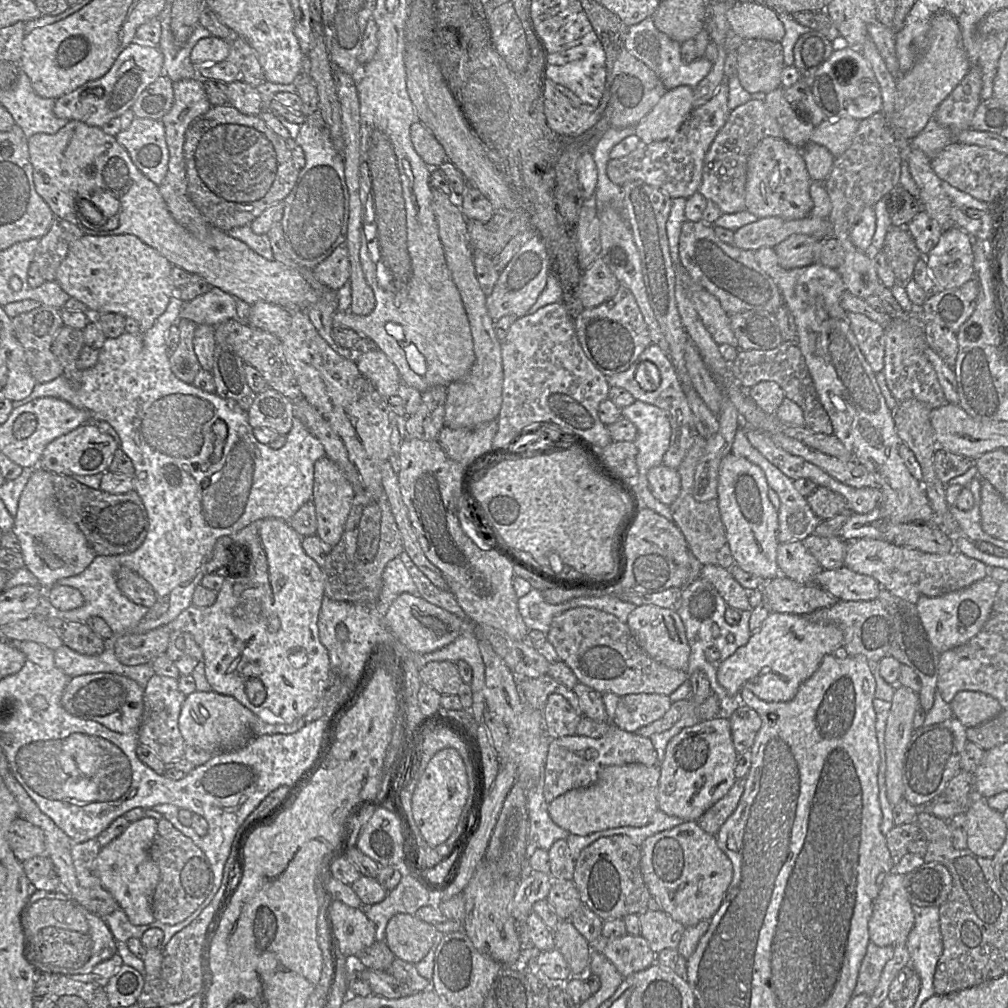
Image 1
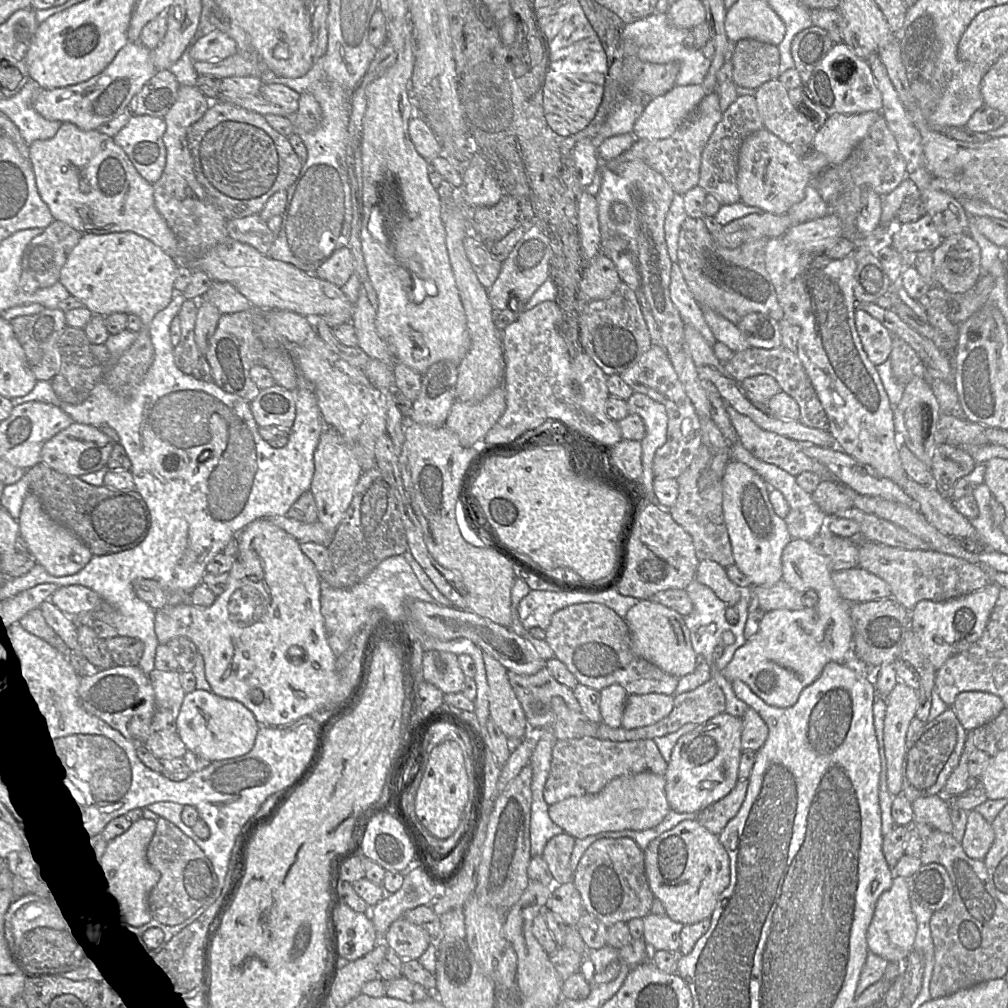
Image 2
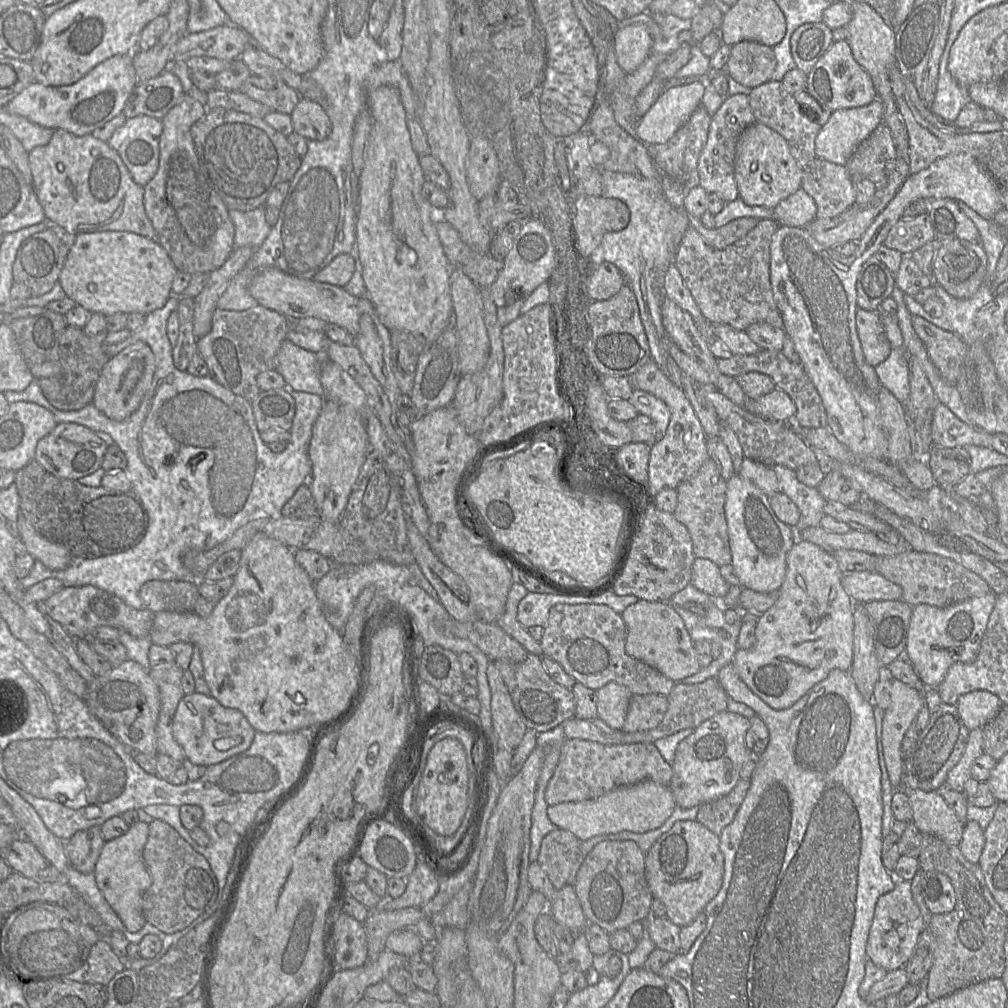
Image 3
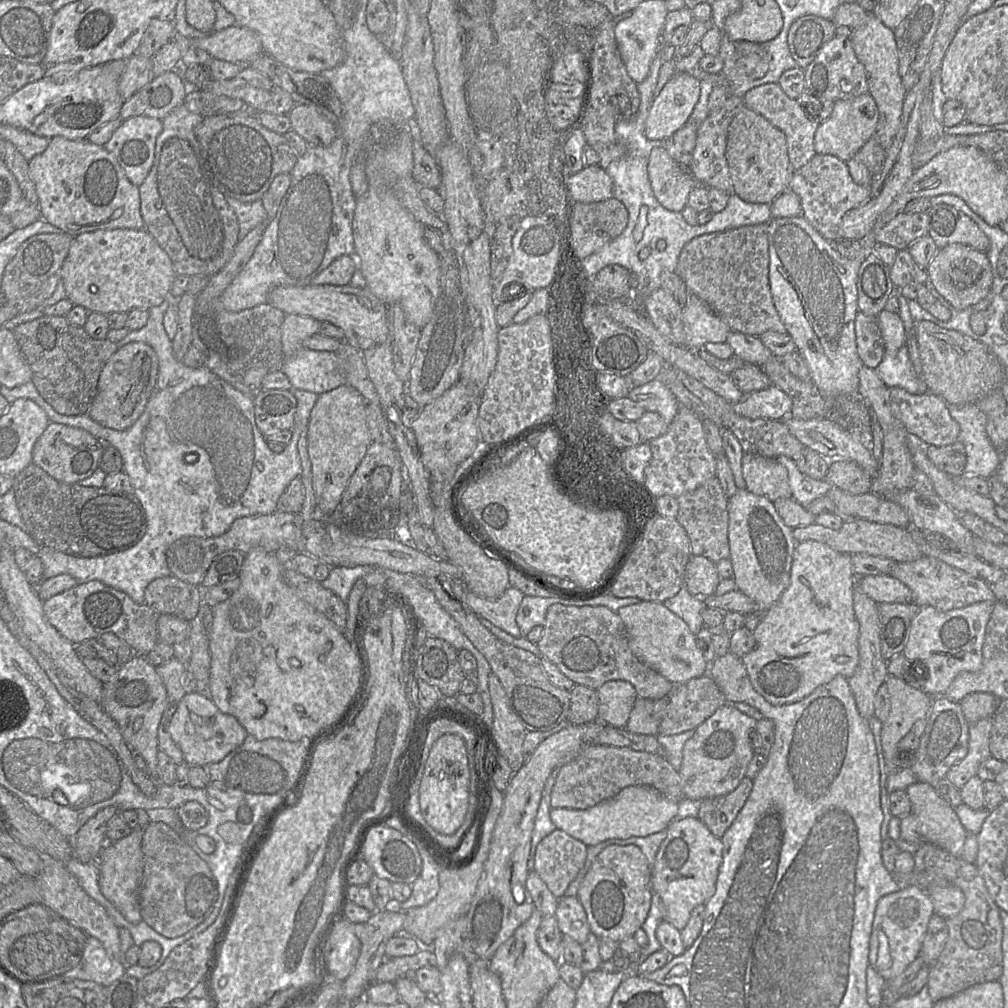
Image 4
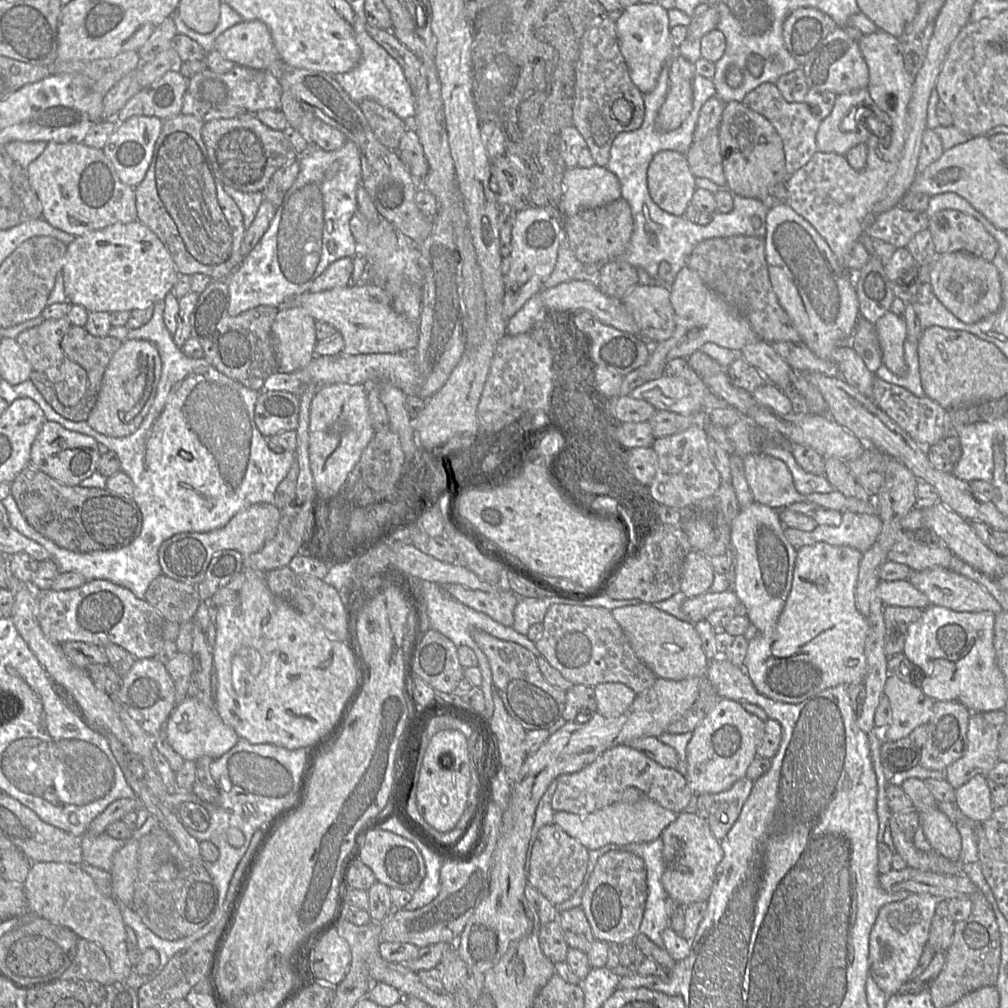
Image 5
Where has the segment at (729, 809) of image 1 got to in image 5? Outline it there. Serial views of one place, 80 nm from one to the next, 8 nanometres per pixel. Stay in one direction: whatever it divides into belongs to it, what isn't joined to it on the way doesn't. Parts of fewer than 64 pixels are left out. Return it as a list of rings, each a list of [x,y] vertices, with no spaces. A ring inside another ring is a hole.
[[[744,776],[725,791],[695,795],[696,813],[707,821],[712,835],[718,841],[735,823],[753,783],[754,781]]]

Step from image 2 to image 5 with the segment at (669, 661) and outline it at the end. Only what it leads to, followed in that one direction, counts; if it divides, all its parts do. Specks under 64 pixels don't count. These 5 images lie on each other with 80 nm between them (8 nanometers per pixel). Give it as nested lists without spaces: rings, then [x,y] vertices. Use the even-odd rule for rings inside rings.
[[[643,602],[615,608],[611,613],[625,633],[635,655],[657,677],[676,681],[706,677],[710,660],[704,653],[695,624],[681,621],[652,604]]]

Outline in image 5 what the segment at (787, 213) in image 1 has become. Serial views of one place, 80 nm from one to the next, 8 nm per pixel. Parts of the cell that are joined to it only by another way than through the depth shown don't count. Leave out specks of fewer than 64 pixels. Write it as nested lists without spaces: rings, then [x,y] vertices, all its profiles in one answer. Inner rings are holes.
[[[730,101],[724,104],[718,135],[726,188],[732,194],[774,202],[768,195],[768,190],[786,182],[789,176],[786,172],[783,142],[773,125],[742,102]]]

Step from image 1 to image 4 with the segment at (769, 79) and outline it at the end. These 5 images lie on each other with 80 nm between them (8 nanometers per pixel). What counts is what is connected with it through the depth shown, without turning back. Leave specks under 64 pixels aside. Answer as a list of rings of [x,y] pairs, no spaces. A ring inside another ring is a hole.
[[[735,42],[736,65],[751,79],[763,78],[769,69],[769,54],[761,44]]]

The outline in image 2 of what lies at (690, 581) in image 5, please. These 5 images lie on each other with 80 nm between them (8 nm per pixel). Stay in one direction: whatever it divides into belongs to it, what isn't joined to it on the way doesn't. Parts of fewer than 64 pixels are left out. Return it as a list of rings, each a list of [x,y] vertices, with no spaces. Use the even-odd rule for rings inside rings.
[[[700,561],[694,580],[710,588],[729,607],[733,607],[740,600],[740,587],[731,582],[725,568],[714,561]]]

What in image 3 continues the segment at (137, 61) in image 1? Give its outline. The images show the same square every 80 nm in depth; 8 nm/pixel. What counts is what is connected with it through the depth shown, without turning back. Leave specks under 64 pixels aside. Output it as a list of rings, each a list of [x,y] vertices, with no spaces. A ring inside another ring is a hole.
[[[116,54],[71,85],[45,86],[34,81],[14,97],[6,108],[10,113],[25,117],[40,126],[53,130],[64,129],[76,136],[83,136],[121,114],[137,84],[132,54]]]

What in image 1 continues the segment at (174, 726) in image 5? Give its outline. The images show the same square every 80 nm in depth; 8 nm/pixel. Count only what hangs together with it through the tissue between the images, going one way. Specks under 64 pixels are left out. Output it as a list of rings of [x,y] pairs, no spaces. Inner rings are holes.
[[[195,690],[187,695],[178,718],[179,731],[187,746],[199,747],[212,754],[230,752],[244,747],[253,736],[257,716],[233,696],[215,691]]]

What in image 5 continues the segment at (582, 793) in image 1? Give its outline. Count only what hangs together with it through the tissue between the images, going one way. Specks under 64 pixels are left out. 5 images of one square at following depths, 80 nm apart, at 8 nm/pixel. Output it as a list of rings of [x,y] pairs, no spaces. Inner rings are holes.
[[[641,796],[635,802],[618,801],[587,815],[578,815],[565,811],[555,811],[554,823],[569,836],[578,840],[588,850],[596,850],[607,844],[624,845],[630,843],[647,843],[657,839],[662,831],[671,824],[677,814],[658,803]]]

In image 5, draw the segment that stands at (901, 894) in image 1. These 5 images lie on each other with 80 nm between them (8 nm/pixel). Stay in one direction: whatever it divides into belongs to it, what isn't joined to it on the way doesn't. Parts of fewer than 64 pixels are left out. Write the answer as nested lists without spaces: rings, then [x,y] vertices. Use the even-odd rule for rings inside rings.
[[[911,893],[901,901],[880,908],[870,932],[868,966],[869,974],[887,996],[897,994],[917,967],[939,901],[928,893]]]

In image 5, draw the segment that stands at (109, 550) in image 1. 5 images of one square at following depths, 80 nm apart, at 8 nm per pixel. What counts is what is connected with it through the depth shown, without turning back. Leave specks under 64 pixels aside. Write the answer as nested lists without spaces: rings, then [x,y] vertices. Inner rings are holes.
[[[31,462],[11,482],[11,494],[26,521],[37,532],[73,552],[119,549],[130,544],[140,533],[141,511],[131,496],[107,488],[63,485]]]

